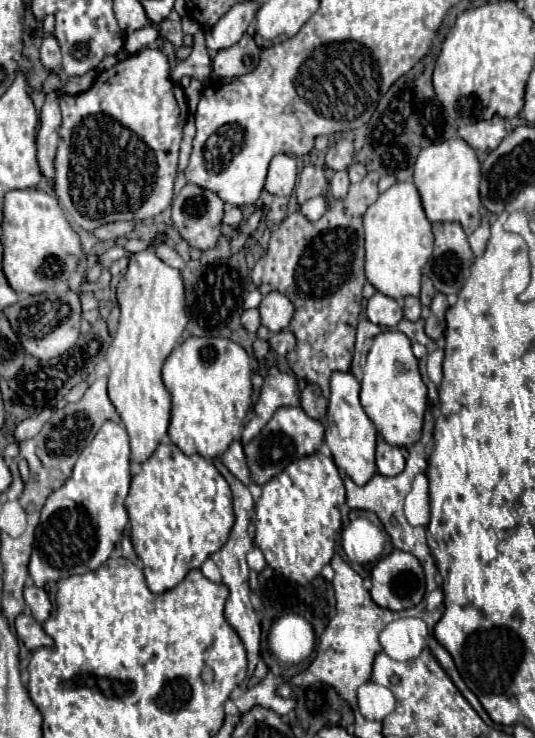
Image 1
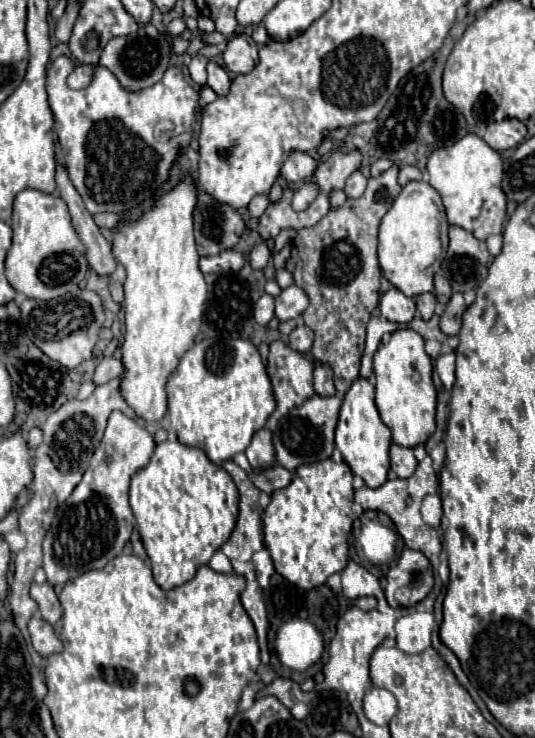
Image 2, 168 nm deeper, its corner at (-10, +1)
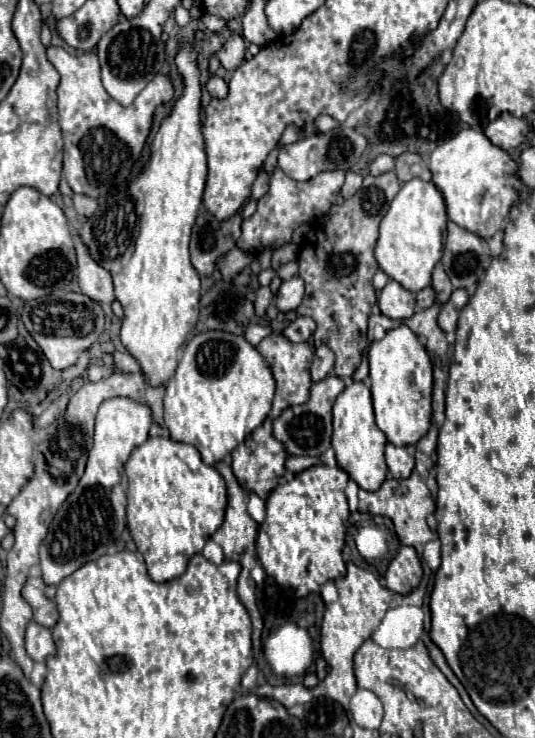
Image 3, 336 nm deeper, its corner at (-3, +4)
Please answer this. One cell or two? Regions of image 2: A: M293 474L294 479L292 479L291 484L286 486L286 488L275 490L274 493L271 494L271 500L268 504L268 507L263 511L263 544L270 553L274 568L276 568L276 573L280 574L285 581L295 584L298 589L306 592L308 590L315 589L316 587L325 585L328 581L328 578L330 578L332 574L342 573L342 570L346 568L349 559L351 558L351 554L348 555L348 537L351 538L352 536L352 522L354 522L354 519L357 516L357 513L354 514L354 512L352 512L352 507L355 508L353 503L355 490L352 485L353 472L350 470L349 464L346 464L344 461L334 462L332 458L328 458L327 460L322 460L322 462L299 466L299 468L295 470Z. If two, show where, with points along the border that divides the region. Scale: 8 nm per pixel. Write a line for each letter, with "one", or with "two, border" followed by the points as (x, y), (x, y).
A: one

